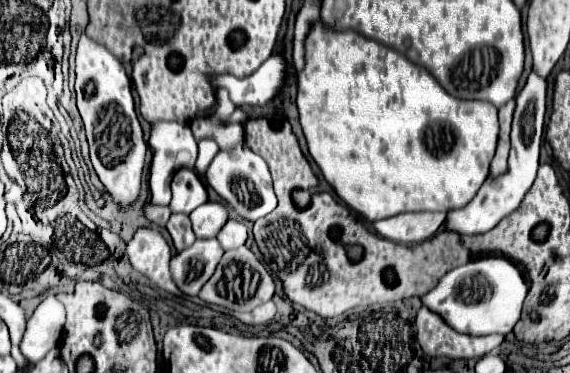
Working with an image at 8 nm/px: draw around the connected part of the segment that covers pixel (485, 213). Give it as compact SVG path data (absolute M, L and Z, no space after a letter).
M536 71L530 73L524 89L516 97L516 109L514 109L514 119L512 119L512 149L508 157L508 171L494 177L486 179L476 197L462 209L450 211L446 219L446 229L456 231L460 235L476 235L476 233L486 233L492 227L498 225L500 219L516 211L532 187L538 171L538 157L540 157L540 143L542 143L542 133L544 133L544 117L546 117L546 91L548 91L548 81L540 77Z

